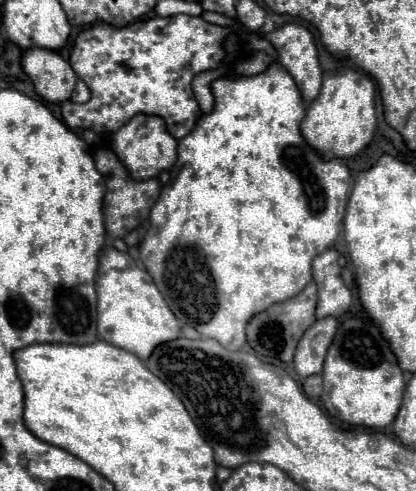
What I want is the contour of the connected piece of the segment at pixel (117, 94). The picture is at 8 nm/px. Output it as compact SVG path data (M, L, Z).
M169 16L169 18L143 18L135 20L123 28L115 28L109 24L89 26L81 30L73 42L69 62L75 74L89 86L91 100L87 104L61 104L61 116L69 128L89 128L93 132L109 134L129 122L135 114L157 114L167 122L167 130L173 138L187 136L193 126L195 118L199 116L199 104L191 90L191 80L205 70L213 70L225 58L223 38L229 34L229 28L221 28L215 24L205 22L203 18L195 16Z

